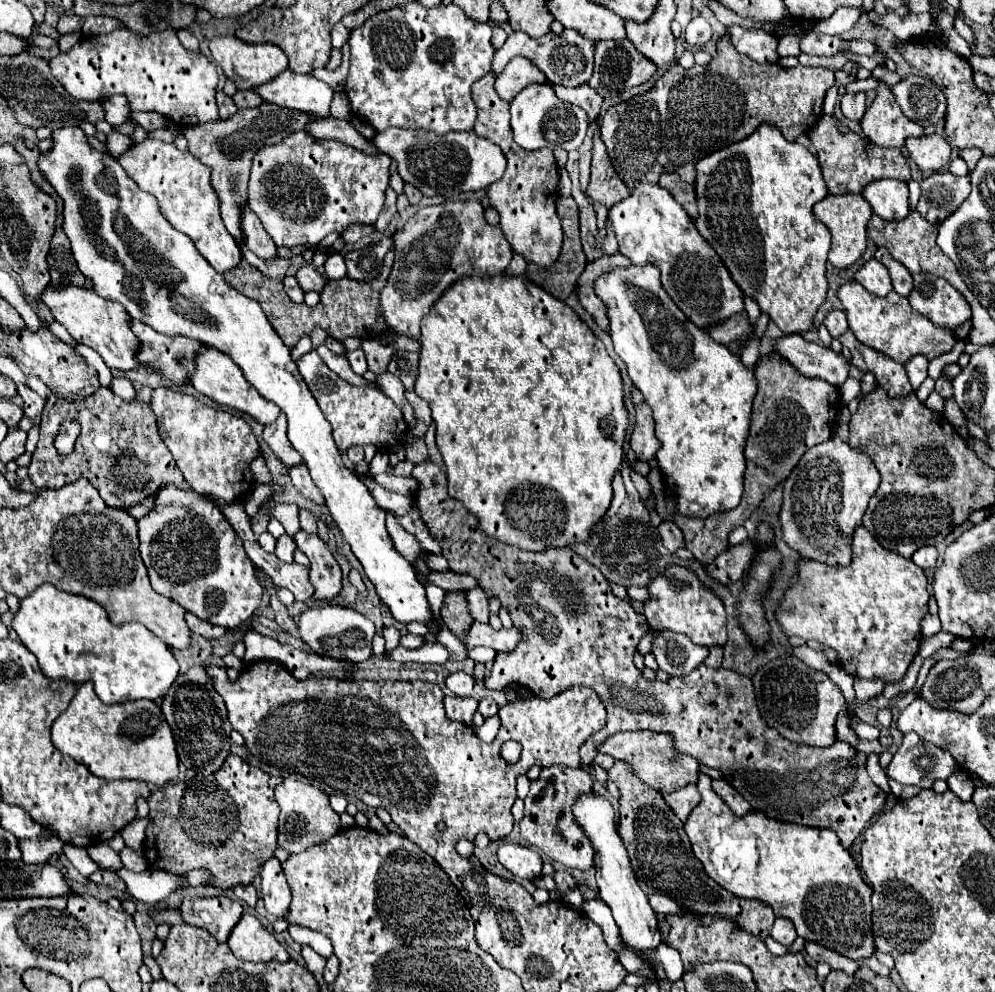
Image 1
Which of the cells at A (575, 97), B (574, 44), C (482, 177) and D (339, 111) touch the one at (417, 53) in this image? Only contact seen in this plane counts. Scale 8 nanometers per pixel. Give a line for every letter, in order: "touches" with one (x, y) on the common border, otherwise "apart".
A: apart
B: touches (491, 61)
C: touches (424, 129)
D: touches (349, 101)

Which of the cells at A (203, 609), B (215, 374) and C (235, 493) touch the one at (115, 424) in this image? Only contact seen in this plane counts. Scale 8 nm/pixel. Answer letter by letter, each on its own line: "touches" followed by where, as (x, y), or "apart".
A: touches (173, 484)
B: apart
C: touches (167, 447)

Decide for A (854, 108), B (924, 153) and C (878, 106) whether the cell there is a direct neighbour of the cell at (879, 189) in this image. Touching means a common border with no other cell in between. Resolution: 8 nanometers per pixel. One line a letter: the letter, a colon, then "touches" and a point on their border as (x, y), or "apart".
A: apart
B: apart
C: apart

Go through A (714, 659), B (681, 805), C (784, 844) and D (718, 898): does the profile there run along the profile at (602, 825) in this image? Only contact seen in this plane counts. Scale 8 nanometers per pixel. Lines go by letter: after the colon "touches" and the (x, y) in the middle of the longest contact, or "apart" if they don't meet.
A: apart
B: apart
C: apart
D: touches (627, 854)

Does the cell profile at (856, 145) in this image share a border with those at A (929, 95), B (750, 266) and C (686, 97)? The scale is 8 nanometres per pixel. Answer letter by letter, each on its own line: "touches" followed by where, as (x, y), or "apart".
A: apart
B: touches (822, 174)
C: touches (815, 123)

